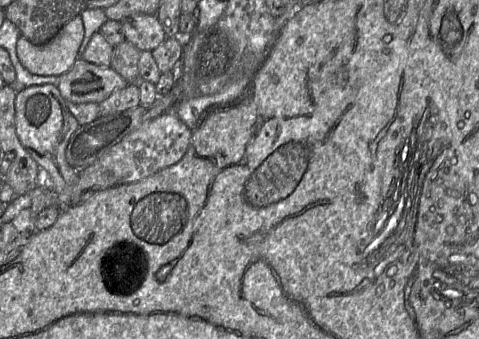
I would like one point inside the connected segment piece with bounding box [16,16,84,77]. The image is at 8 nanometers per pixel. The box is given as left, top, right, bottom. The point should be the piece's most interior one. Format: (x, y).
(56, 57)

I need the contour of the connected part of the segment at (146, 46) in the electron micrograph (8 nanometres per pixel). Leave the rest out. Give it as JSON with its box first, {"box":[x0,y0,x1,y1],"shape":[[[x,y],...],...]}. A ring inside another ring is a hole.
{"box":[120,14,167,51],"shape":[[[135,14],[120,22],[125,39],[140,51],[152,51],[167,38],[156,15]]]}

